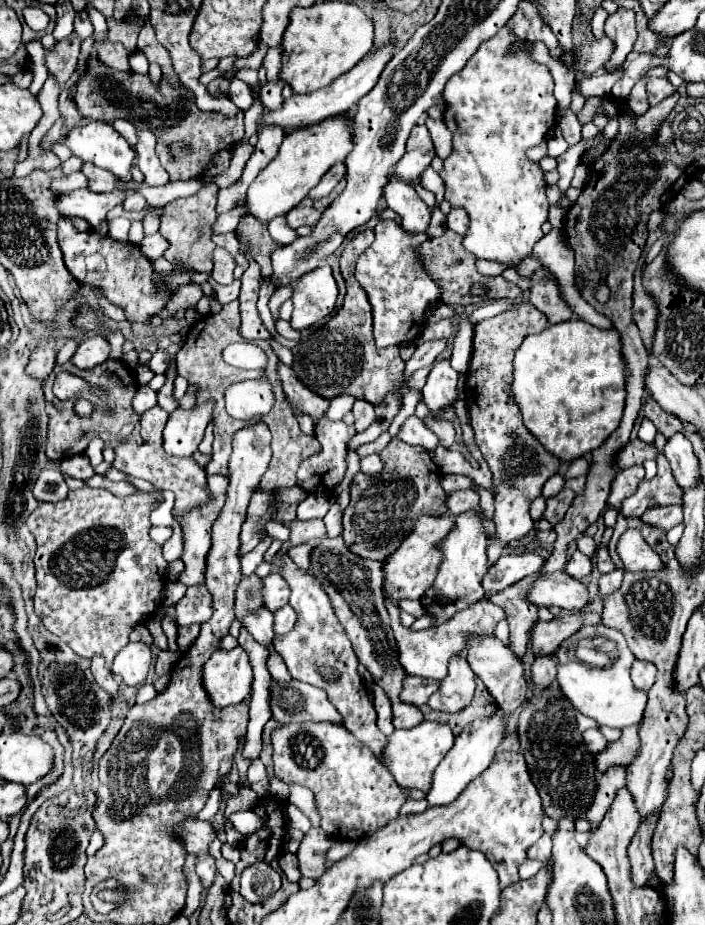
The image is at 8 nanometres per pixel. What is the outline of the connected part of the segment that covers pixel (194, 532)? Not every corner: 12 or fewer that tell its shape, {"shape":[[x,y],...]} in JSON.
{"shape":[[207,478],[212,501],[182,517],[186,569],[180,583],[204,583],[210,531],[228,481]]}

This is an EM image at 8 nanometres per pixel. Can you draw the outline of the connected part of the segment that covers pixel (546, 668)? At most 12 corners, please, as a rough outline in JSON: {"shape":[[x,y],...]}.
{"shape":[[554,653],[536,657],[532,685],[548,687],[556,679]]}

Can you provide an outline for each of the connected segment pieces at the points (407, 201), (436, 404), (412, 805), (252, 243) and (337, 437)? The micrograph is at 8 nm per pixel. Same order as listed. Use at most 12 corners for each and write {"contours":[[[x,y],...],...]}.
{"contours":[[[396,175],[384,187],[386,205],[402,217],[402,227],[424,233],[430,209],[412,183]],[[436,359],[422,389],[432,413],[456,399],[458,371]],[[408,799],[400,815],[422,813],[426,799]],[[244,215],[236,229],[240,255],[252,251],[262,277],[272,275],[270,255],[282,245],[268,225]],[[320,419],[322,451],[304,459],[298,485],[330,493],[346,471],[354,427]]]}

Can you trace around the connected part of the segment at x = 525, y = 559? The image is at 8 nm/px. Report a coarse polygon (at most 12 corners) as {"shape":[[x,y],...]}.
{"shape":[[534,551],[502,555],[482,579],[486,597],[540,571]]}

